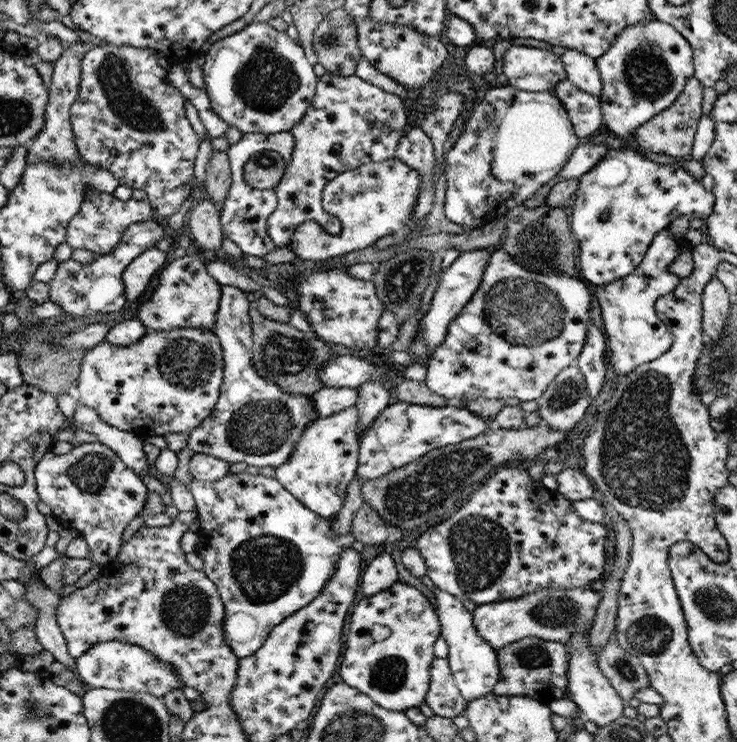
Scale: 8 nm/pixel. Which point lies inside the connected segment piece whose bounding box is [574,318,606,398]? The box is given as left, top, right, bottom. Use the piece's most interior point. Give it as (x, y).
(591, 361)

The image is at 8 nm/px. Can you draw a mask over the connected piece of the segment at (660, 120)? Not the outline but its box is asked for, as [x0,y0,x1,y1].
[634,77,704,158]

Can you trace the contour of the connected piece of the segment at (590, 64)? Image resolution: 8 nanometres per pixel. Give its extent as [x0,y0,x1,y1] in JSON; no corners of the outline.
[561,49,603,99]

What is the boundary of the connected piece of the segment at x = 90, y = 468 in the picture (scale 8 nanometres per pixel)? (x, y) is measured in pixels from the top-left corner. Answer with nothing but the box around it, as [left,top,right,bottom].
[35,441,146,570]

